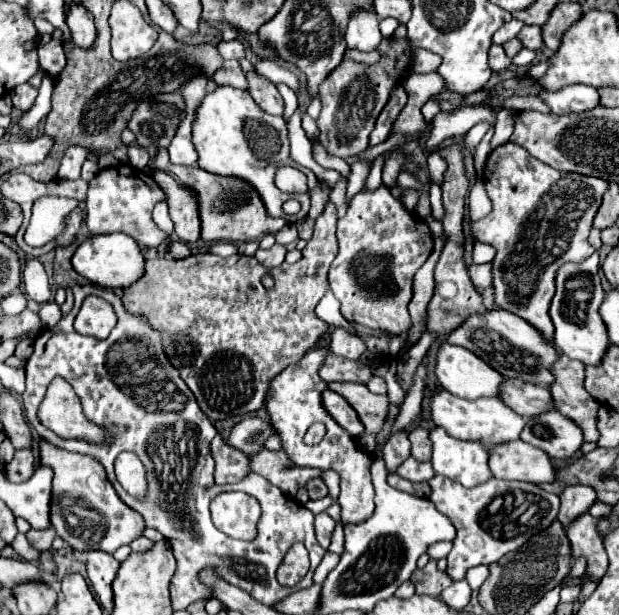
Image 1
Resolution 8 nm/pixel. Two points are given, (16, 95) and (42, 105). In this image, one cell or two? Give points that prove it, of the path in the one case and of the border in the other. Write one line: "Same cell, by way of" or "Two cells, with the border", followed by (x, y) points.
Two cells, with the border (21, 115), (26, 114), (26, 111), (29, 111), (30, 107), (33, 107), (35, 100), (38, 96), (37, 89)

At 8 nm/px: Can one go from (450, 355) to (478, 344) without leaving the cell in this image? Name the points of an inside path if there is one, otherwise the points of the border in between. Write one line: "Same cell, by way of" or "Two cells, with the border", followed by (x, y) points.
Two cells, with the border (445, 339), (449, 344), (462, 346), (478, 357), (481, 357), (481, 360), (489, 363), (489, 366), (492, 366), (504, 377)

